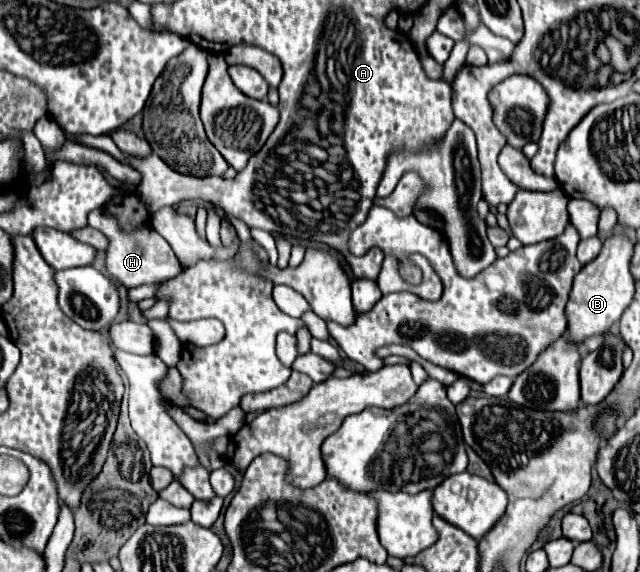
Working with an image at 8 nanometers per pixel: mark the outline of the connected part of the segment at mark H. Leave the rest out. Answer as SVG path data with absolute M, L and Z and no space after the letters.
M103 208L93 210L87 216L87 224L91 228L97 228L99 232L103 232L107 236L109 246L105 250L105 268L125 288L137 288L137 286L143 286L143 284L157 284L157 282L175 278L181 272L181 264L175 258L171 246L167 244L167 240L161 234L155 234L153 228L143 226L141 230L137 230L133 234L127 234L127 232L119 230L115 220L111 216L107 216Z

